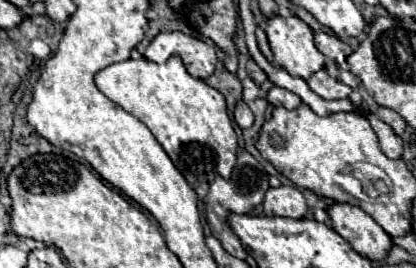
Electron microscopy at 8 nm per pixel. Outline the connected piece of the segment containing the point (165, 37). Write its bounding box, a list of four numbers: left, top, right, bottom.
[145,30,217,80]

